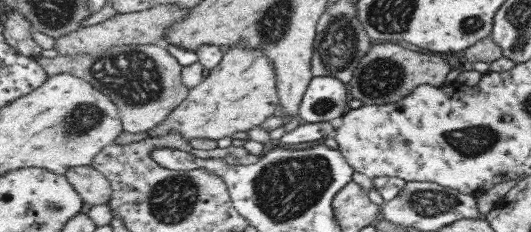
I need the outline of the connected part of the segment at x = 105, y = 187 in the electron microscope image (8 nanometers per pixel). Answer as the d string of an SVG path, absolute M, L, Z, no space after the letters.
M92 164L88 167L70 168L65 175L87 204L99 206L108 204L112 199L113 189L110 180Z

